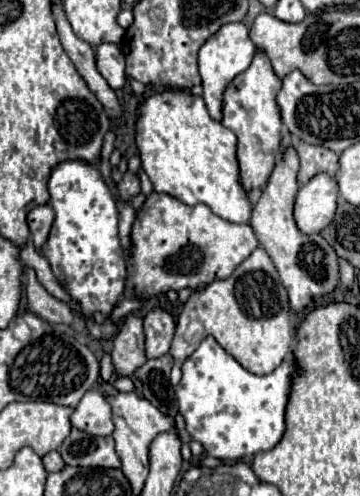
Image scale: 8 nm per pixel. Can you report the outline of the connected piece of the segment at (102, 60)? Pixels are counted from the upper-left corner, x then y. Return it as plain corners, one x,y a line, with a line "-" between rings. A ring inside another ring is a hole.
101,42
95,48
95,66
113,90
125,86
125,60
119,44

